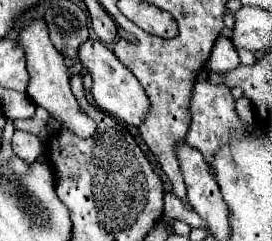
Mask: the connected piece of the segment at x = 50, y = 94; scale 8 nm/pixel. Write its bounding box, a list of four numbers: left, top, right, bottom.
[19,21,97,139]

